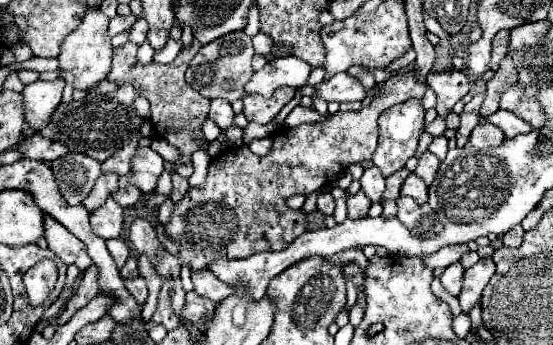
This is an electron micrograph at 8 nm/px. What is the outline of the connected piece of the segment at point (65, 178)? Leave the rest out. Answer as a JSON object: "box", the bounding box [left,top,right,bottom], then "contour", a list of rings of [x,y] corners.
{"box":[51,153,102,205],"contour":[[[68,153],[52,161],[51,169],[62,197],[70,205],[80,205],[102,173],[98,161],[80,153]]]}

